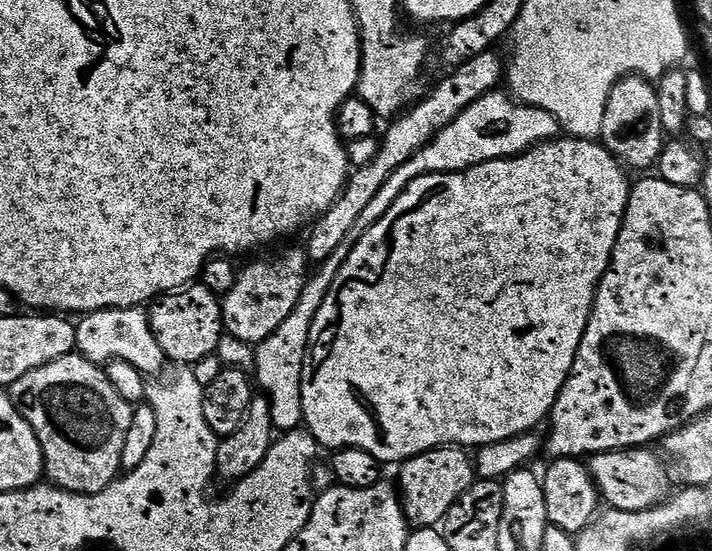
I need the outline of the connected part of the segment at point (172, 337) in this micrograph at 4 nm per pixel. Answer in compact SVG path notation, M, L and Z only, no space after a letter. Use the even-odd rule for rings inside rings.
M196 282L171 294L165 294L150 308L152 333L162 346L165 357L176 366L191 366L219 349L224 330L224 309L221 297L215 296L203 283Z

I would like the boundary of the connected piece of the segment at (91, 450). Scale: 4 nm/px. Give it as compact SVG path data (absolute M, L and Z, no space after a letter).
M69 354L58 358L54 362L50 362L46 366L42 366L38 370L30 370L30 374L26 374L22 378L18 378L18 382L14 382L10 386L10 395L12 404L20 411L20 416L34 430L34 434L38 438L38 442L42 446L42 454L44 455L44 476L47 477L55 487L61 492L72 492L76 496L93 496L102 490L106 490L121 475L122 469L122 446L126 446L126 434L130 430L130 422L132 421L133 405L126 402L126 398L122 398L122 394L118 394L118 390L114 390L114 386L108 380L108 373L103 367L97 366L88 360L85 356L79 354Z

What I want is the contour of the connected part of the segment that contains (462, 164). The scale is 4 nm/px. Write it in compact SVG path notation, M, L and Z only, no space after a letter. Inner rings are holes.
M493 90L479 97L449 125L440 132L420 152L414 153L401 168L390 174L388 181L382 185L370 204L366 206L345 240L338 246L336 252L329 255L319 265L320 272L313 271L305 281L302 294L286 322L270 334L261 344L254 348L254 366L256 362L257 385L265 388L266 399L272 406L272 418L277 433L287 434L297 431L304 424L304 411L302 410L302 370L304 369L304 354L308 351L308 335L310 326L322 306L326 302L326 294L330 294L330 286L334 286L334 278L338 278L338 270L352 253L353 246L364 237L394 206L394 202L420 176L428 176L432 172L462 172L465 168L473 168L475 164L484 164L487 160L506 160L510 156L519 156L521 152L536 147L549 140L557 139L561 135L560 123L546 110L534 108L513 98L507 91ZM313 275L313 276L312 276ZM260 383L260 384L259 384Z

